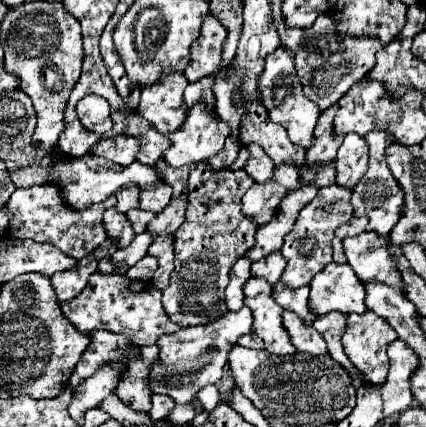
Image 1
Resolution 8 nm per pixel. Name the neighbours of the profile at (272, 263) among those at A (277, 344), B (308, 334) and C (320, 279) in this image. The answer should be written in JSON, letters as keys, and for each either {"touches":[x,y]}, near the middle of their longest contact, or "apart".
{"A":{"touches":[264,278]},"B":"apart","C":"apart"}

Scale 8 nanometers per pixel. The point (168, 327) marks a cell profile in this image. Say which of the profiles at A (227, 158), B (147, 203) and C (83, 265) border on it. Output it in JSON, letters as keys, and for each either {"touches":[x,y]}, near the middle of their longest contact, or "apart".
{"A":"apart","B":"apart","C":{"touches":[80,291]}}

